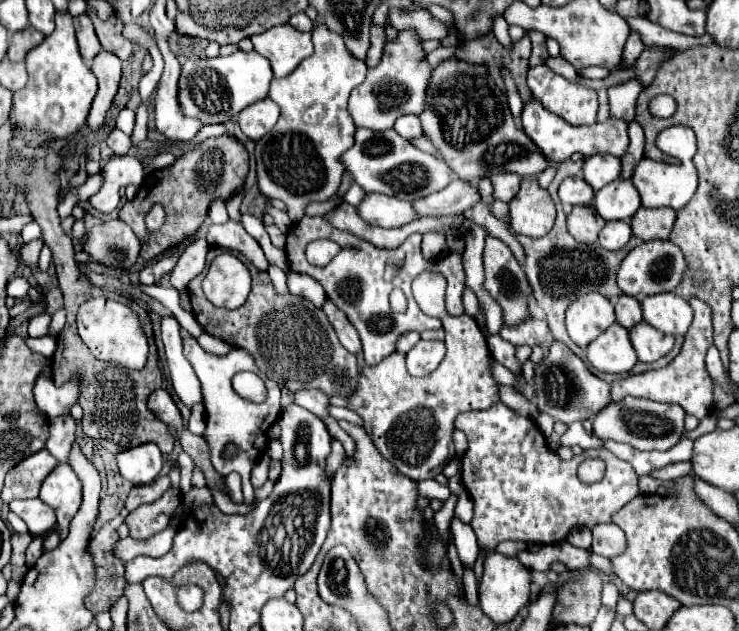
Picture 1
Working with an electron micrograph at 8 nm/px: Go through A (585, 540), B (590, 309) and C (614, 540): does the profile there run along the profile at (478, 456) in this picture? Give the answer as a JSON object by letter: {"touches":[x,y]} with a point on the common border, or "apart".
{"A":{"touches":[578,527]},"B":"apart","C":{"touches":[602,523]}}

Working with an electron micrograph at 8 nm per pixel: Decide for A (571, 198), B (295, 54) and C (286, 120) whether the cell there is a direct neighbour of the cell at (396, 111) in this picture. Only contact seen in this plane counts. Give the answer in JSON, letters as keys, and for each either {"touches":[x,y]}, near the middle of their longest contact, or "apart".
{"A":"apart","B":"apart","C":{"touches":[350,97]}}

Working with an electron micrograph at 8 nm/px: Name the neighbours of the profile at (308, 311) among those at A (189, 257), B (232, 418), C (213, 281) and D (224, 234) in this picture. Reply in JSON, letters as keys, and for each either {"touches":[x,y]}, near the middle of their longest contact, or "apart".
{"A":{"touches":[193,278]},"B":{"touches":[257,364]},"C":{"touches":[247,295]},"D":{"touches":[249,261]}}

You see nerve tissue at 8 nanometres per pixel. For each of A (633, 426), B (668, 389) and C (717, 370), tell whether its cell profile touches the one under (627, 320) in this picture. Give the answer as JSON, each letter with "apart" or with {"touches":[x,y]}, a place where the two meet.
{"A":"apart","B":"apart","C":"apart"}

